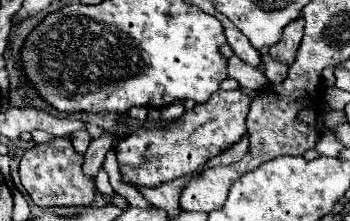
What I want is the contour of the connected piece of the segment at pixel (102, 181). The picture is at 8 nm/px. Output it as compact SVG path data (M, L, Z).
M103 167L99 170L95 177L95 185L104 196L107 204L111 204L111 198L116 194L113 190L109 177Z

